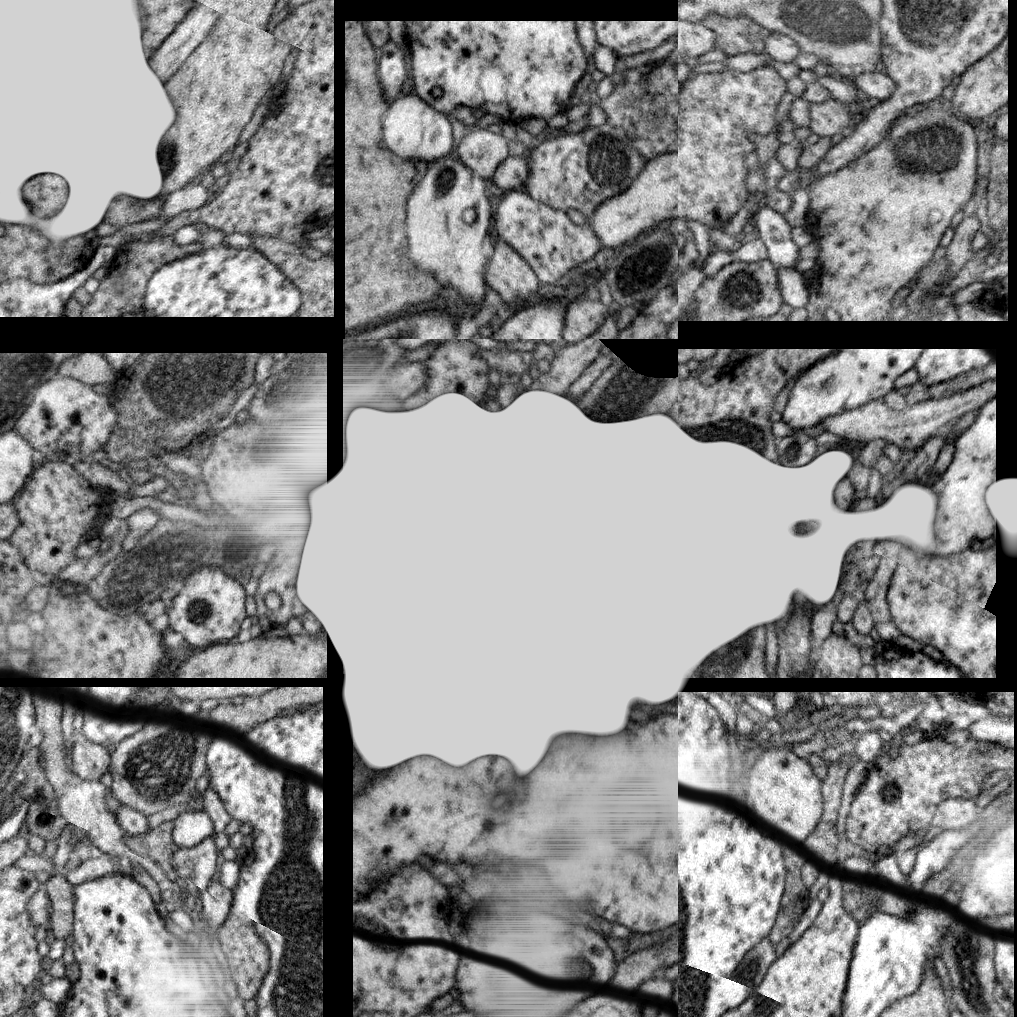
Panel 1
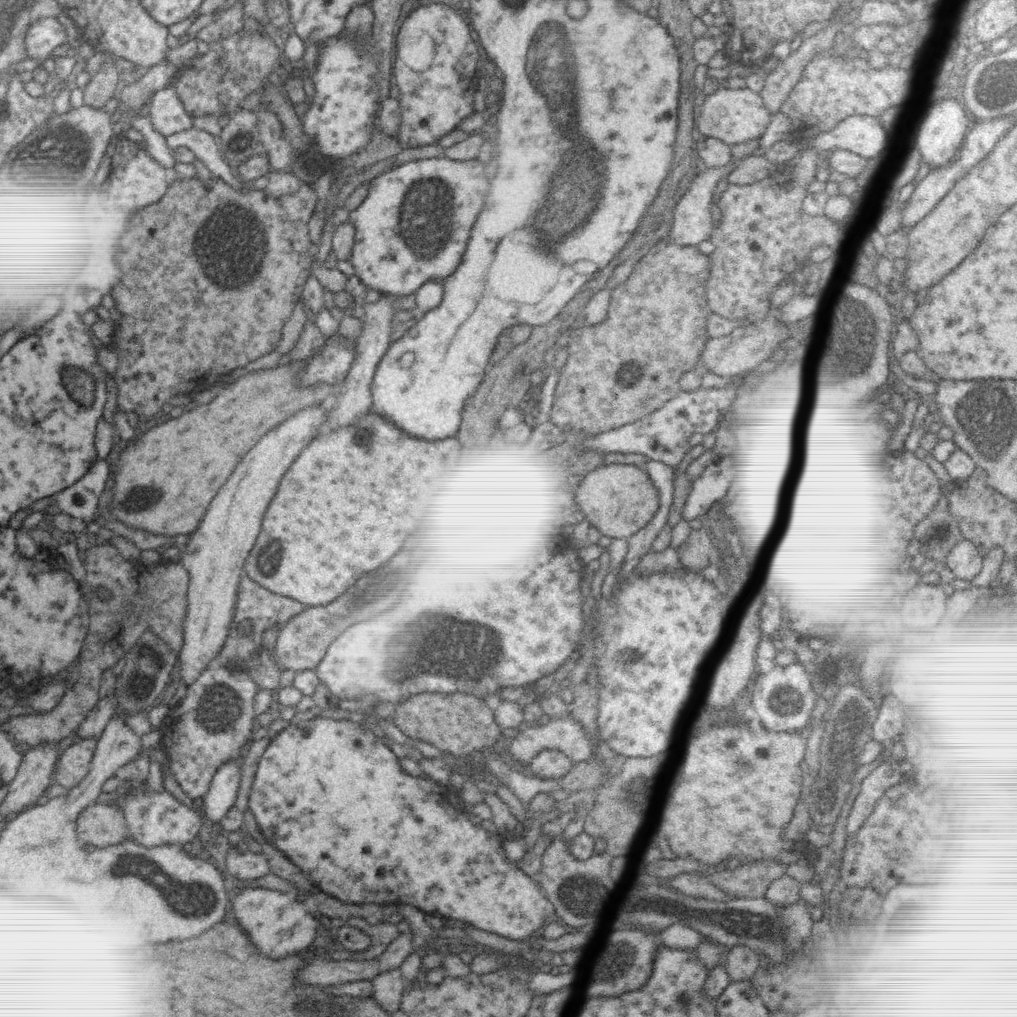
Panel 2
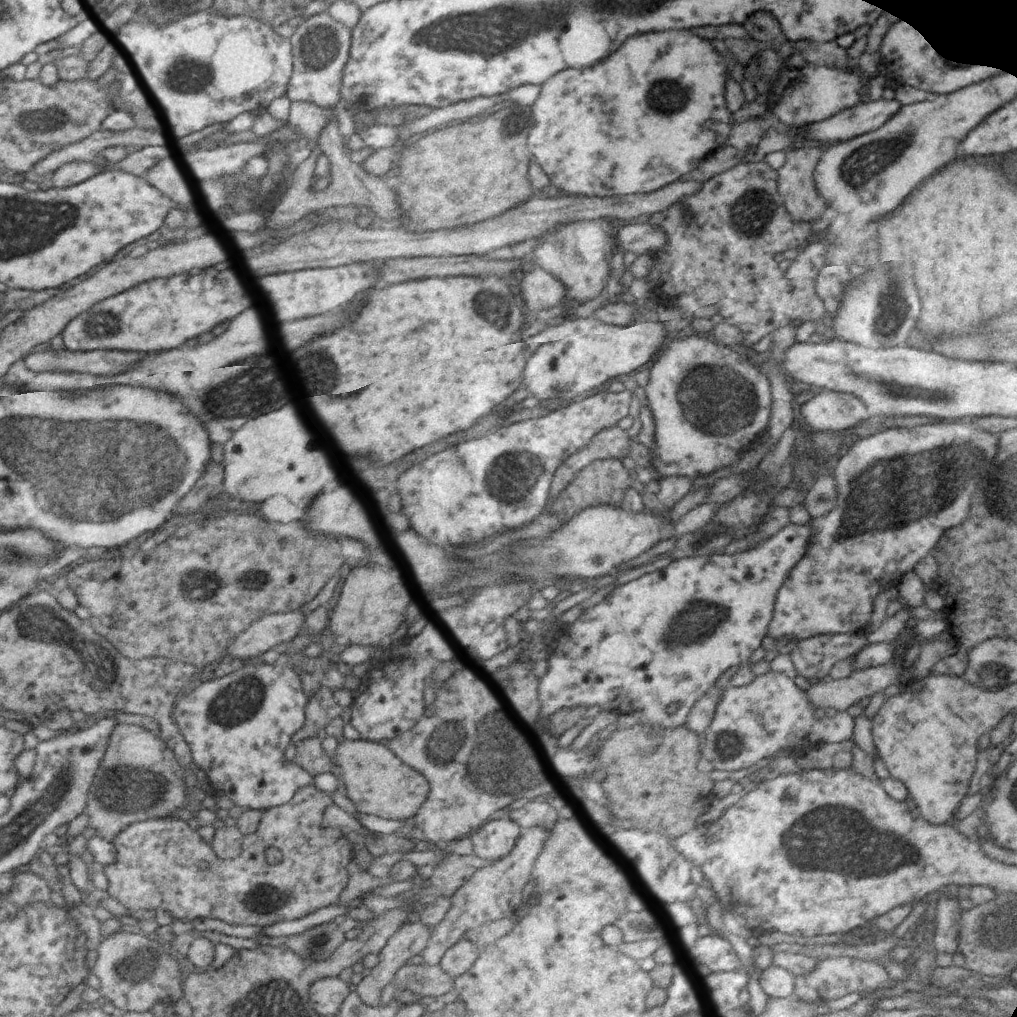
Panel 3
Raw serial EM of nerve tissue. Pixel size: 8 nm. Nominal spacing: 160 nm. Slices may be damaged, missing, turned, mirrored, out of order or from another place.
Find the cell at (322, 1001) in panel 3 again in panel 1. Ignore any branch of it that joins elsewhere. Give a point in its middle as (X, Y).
(685, 37)

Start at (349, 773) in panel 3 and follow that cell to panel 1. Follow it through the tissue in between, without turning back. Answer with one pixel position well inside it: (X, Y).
(259, 669)

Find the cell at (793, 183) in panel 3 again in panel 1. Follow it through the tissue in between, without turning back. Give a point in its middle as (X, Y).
(511, 275)

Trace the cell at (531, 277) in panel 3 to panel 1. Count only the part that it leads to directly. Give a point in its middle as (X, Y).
(662, 107)

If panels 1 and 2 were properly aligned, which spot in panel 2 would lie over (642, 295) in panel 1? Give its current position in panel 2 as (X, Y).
(104, 695)

